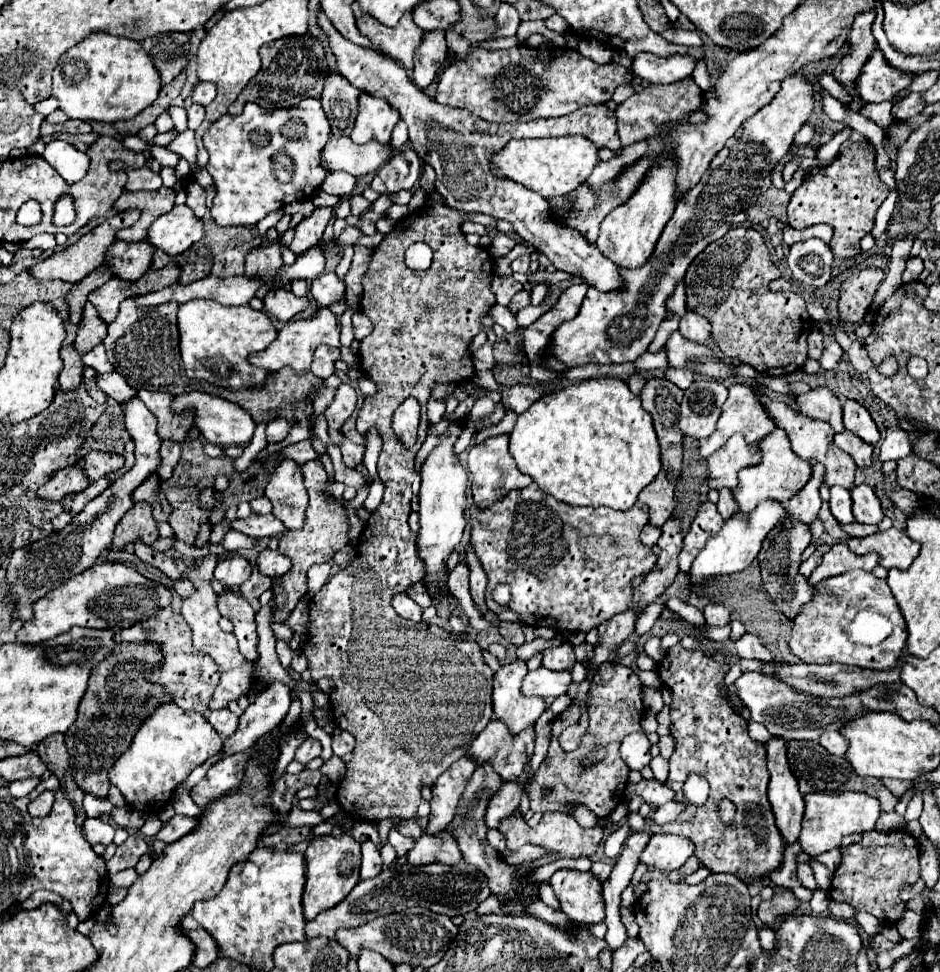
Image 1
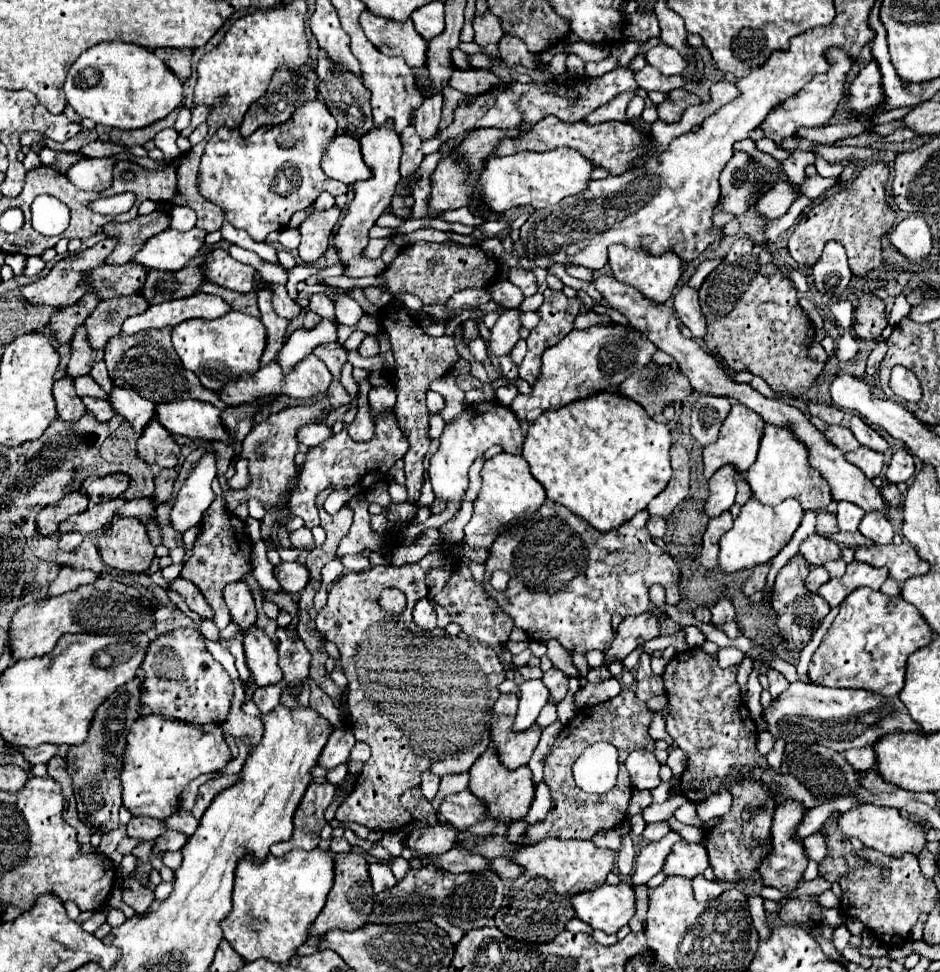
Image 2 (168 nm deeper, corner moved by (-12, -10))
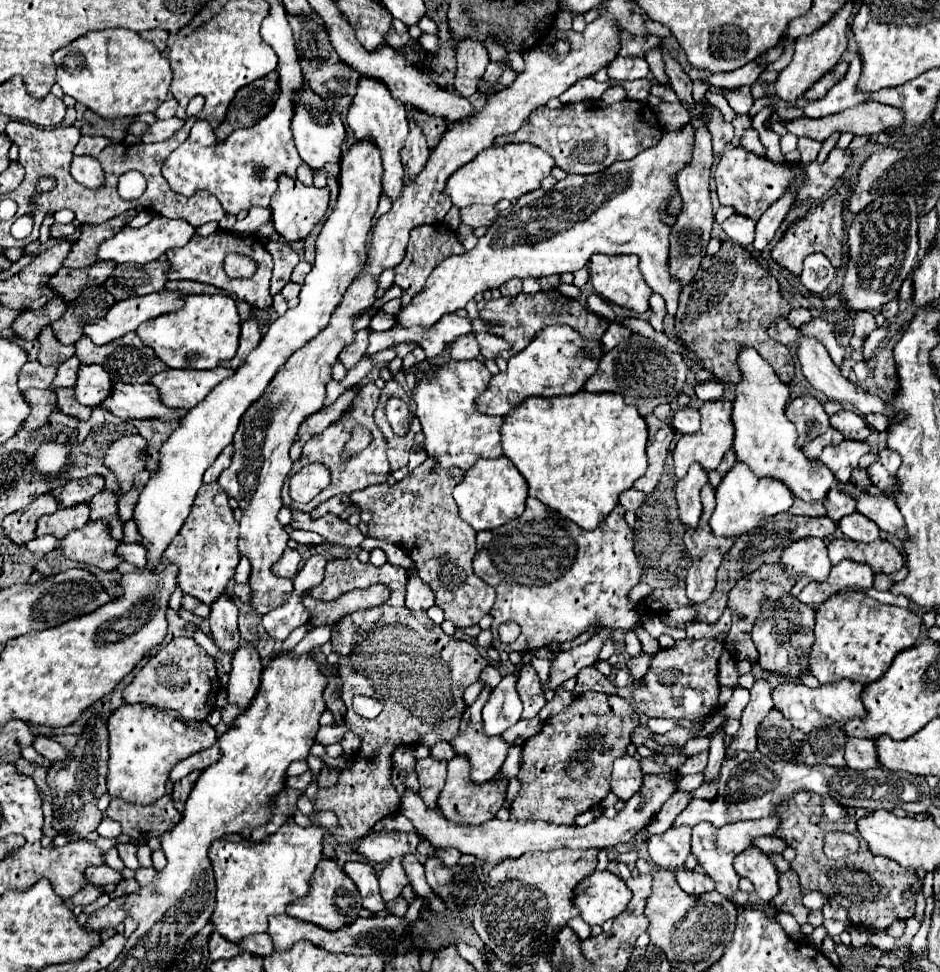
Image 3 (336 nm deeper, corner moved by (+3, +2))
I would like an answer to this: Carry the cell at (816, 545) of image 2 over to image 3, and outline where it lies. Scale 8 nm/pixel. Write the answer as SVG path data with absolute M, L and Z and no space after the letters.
M802 538L784 548L780 562L786 566L788 576L802 578L808 574L814 582L820 582L830 572L830 558L824 540L820 538Z

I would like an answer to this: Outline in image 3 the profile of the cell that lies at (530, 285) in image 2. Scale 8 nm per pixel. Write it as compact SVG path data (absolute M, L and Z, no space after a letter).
M510 278L506 284L500 286L502 296L516 296L522 292L522 280L520 278Z

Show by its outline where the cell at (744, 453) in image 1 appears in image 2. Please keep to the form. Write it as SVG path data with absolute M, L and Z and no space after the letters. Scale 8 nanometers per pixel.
M723 466L711 476L711 480L709 480L709 496L707 496L705 506L703 506L703 512L709 518L721 516L725 510L729 510L733 506L735 494L737 494L735 480L733 480L735 476L737 476L737 472L731 466Z

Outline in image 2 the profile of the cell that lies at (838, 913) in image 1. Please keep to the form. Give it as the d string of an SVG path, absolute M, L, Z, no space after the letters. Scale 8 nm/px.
M839 926L839 928L833 932L833 944L835 944L835 948L837 948L837 950L843 950L843 948L849 944L849 938L851 938L849 930L847 930L845 926Z

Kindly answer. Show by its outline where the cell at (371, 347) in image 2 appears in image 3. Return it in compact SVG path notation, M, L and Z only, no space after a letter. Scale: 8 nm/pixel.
M360 330L360 332L356 332L354 342L348 348L344 348L344 352L340 352L342 364L346 368L356 366L362 360L362 356L366 354L366 348L368 348L368 330Z

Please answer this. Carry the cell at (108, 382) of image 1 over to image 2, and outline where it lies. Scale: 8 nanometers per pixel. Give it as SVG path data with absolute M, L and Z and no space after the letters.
M87 374L75 378L73 384L75 384L75 392L77 392L79 398L83 398L83 396L95 396L95 398L103 398L103 400L107 400L107 396L109 396L109 394L103 392L101 386L95 384L95 382L91 380L91 376L87 376Z

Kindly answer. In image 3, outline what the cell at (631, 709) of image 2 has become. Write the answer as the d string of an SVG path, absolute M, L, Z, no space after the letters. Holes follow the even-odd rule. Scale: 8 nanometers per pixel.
M586 692L576 696L570 706L548 718L542 730L524 742L518 772L522 790L510 806L510 818L574 826L578 814L598 806L606 798L612 782L612 762L620 752L626 752L630 734L638 722L638 712L618 694ZM572 752L592 752L592 768L584 780L568 780L568 776L560 772L560 764L564 764Z

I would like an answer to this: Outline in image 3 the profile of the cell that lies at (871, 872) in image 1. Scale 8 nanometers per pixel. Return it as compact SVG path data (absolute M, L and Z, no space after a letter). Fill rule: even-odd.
M806 792L796 794L796 798L788 800L788 804L780 804L776 812L782 818L780 832L776 836L784 838L794 850L794 870L800 878L800 886L804 892L820 890L828 898L836 900L840 906L848 908L852 924L864 930L886 930L896 920L906 920L914 916L916 894L920 894L922 884L916 872L900 868L890 858L872 856L866 846L862 844L858 854L846 858L844 862L826 860L822 852L824 834L826 832L850 832L854 830L854 820L848 820L846 808L832 798L822 796L808 796ZM872 892L876 892L872 896Z

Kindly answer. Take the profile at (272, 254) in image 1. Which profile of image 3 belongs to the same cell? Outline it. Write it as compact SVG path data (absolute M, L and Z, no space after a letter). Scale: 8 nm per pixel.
M252 306L252 308L250 308L250 318L242 324L240 348L238 348L236 356L234 356L228 364L224 364L224 366L228 366L228 368L238 368L238 366L246 360L248 352L250 352L250 350L260 342L262 332L260 332L260 318L256 318L256 312L258 312L258 308L256 308L256 306Z

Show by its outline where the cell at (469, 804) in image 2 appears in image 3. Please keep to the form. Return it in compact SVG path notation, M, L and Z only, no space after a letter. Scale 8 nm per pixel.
M424 758L416 762L416 774L418 774L418 782L420 782L420 796L424 800L424 804L432 810L438 810L436 800L444 788L444 780L446 780L446 764L444 762L436 762L432 758Z

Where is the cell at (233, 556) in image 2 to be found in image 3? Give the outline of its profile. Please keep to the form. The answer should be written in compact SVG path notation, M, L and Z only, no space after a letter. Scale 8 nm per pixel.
M216 482L200 486L192 512L164 550L164 558L178 566L178 584L184 594L190 594L210 606L214 598L224 592L226 582L234 576L240 560L238 522L234 520L226 492Z

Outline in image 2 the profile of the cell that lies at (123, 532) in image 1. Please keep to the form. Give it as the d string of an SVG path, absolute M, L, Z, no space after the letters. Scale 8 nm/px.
M115 518L95 546L109 568L123 572L147 572L155 558L147 530L137 518Z

